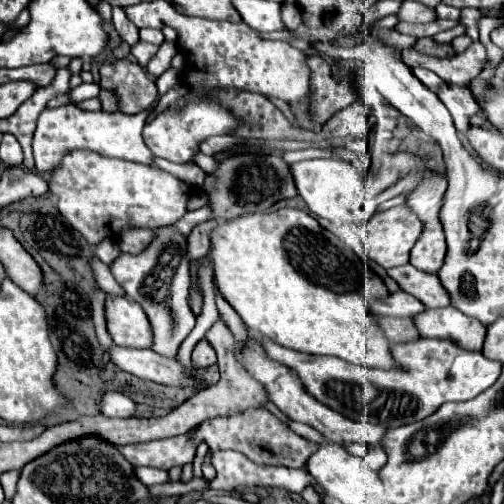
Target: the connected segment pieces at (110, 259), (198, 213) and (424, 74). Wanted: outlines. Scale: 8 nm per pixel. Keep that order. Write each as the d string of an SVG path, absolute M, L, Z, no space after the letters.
M103 240L97 248L95 248L95 256L101 260L101 262L105 262L107 266L111 266L113 262L115 262L115 258L119 258L121 256L121 250L119 250L119 246L117 246L117 242L115 240Z
M207 206L199 208L199 210L193 210L193 212L187 212L177 224L173 224L173 230L175 230L177 234L181 234L181 236L189 236L191 228L193 228L195 224L205 222L205 220L209 220L209 210L207 210Z
M417 67L411 69L411 72L429 88L429 90L435 90L435 94L437 94L437 90L439 90L439 82L437 82L437 74L433 74L431 70L425 70L425 68Z

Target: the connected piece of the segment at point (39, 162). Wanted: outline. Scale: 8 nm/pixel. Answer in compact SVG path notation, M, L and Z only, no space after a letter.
M75 104L59 106L53 110L45 108L39 116L37 130L33 136L33 154L35 154L37 172L49 174L53 168L59 166L59 162L61 162L63 154L67 154L67 150L77 150L77 148L89 148L93 152L99 152L101 156L155 166L153 154L149 152L149 148L145 146L145 142L141 138L145 120L147 120L147 112L139 112L133 116L119 114L119 112L111 114L111 112L101 112L101 110L83 112Z

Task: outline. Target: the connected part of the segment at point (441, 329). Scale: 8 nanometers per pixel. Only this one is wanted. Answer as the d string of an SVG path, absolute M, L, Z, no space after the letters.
M453 306L445 308L425 308L417 318L413 318L417 330L421 330L421 338L445 338L453 340L457 346L465 350L481 350L485 340L485 326Z

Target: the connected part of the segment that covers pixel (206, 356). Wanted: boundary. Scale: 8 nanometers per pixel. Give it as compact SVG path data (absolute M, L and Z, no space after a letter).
M201 340L201 342L193 348L191 360L193 360L193 366L195 366L195 368L209 368L209 366L213 366L213 364L217 362L217 356L215 356L215 352L211 350L209 342L207 342L207 340Z

